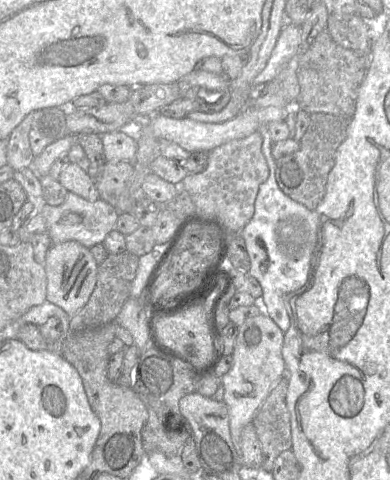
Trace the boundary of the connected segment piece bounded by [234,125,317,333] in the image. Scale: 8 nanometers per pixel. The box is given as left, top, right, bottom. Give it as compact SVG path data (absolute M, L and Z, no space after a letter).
M262 125L258 130L262 136L262 153L269 168L269 176L259 187L251 220L240 233L234 234L240 234L245 241L250 260L247 274L260 283L268 316L285 333L290 327L290 318L284 306L284 297L307 282L310 260L317 243L317 213L292 200L279 188L275 175L276 163L271 151L273 142L267 125Z

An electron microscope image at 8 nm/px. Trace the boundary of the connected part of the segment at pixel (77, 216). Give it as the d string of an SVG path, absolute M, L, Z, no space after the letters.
M68 192L64 202L59 206L51 206L39 203L38 211L44 217L47 224L47 234L53 244L76 241L87 248L103 243L106 236L116 230L119 212L102 199L89 202L86 199Z

